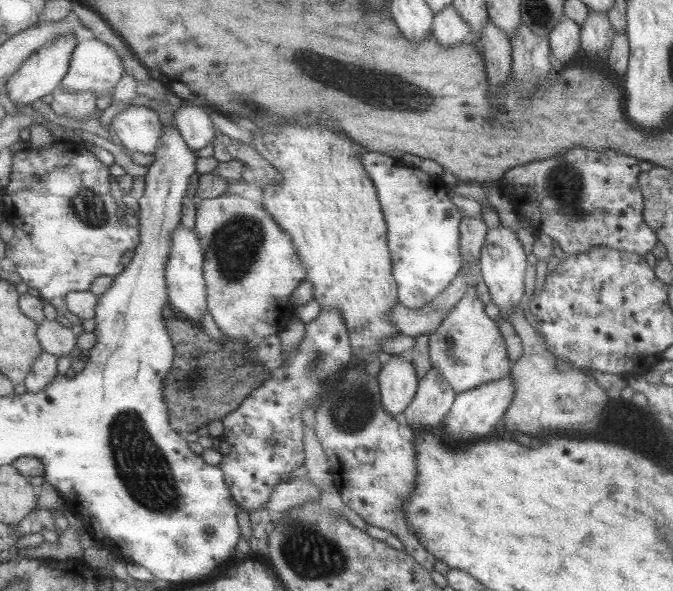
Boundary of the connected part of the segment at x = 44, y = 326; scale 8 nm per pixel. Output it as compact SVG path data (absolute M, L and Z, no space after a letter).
M46 320L40 324L39 336L45 352L58 356L67 356L78 346L79 335L58 320Z

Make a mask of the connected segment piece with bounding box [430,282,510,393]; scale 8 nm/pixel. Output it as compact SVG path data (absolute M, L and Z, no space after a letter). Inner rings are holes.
M473 282L461 300L453 307L444 320L438 336L442 338L430 342L434 366L443 374L453 391L466 392L510 374L510 359L506 354L506 343L496 321L484 313L485 302L478 295Z

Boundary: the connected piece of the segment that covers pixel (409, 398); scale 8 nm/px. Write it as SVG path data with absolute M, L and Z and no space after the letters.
M394 354L384 361L379 379L385 407L389 412L394 416L406 412L417 398L421 383L417 365Z

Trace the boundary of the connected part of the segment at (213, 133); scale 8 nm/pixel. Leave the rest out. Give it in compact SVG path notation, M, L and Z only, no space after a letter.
M184 106L180 107L175 114L175 122L187 143L196 150L206 148L217 140L219 129L208 110L203 106Z

